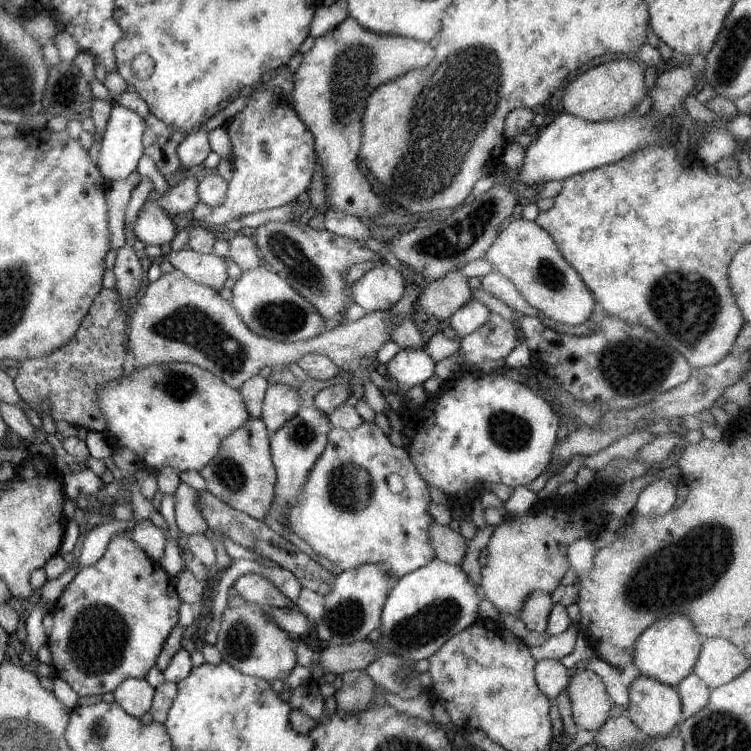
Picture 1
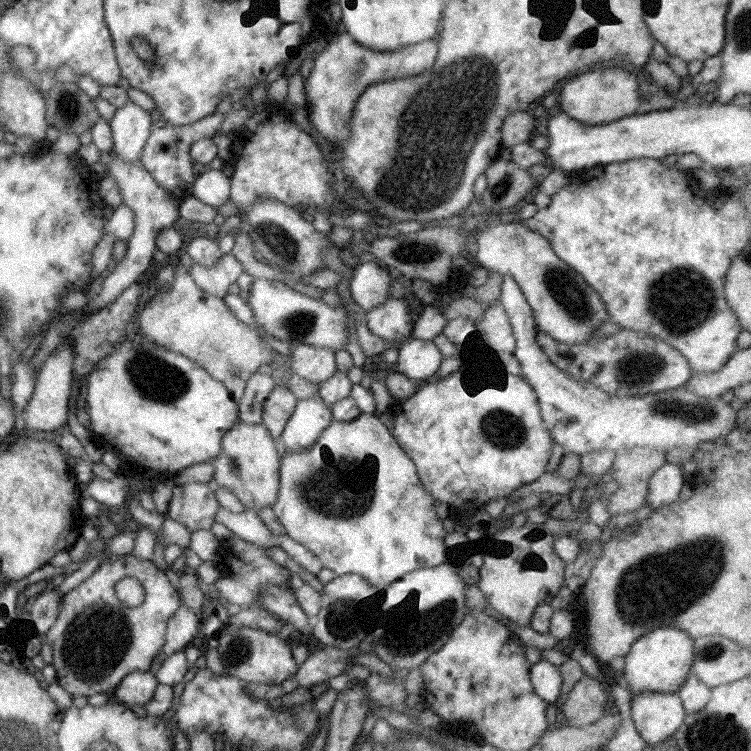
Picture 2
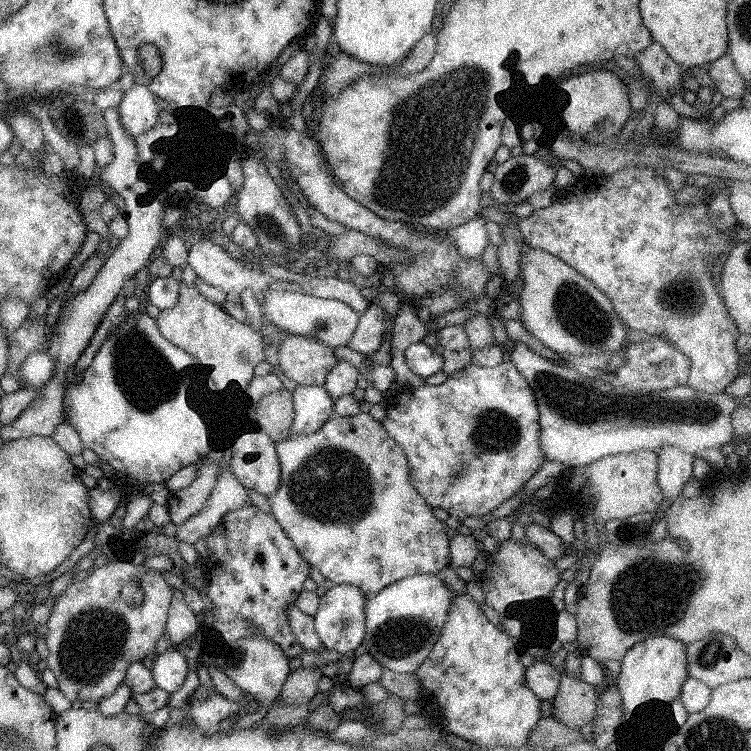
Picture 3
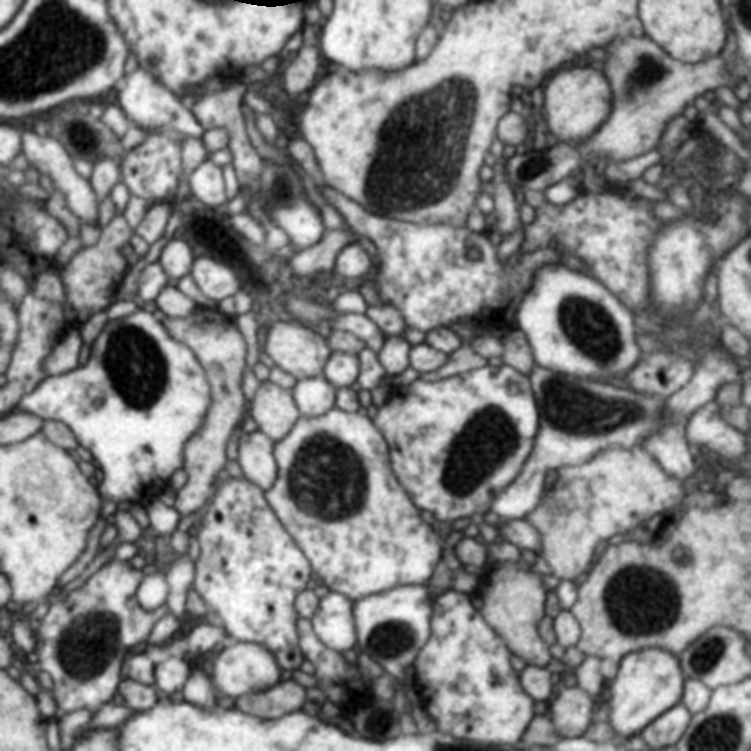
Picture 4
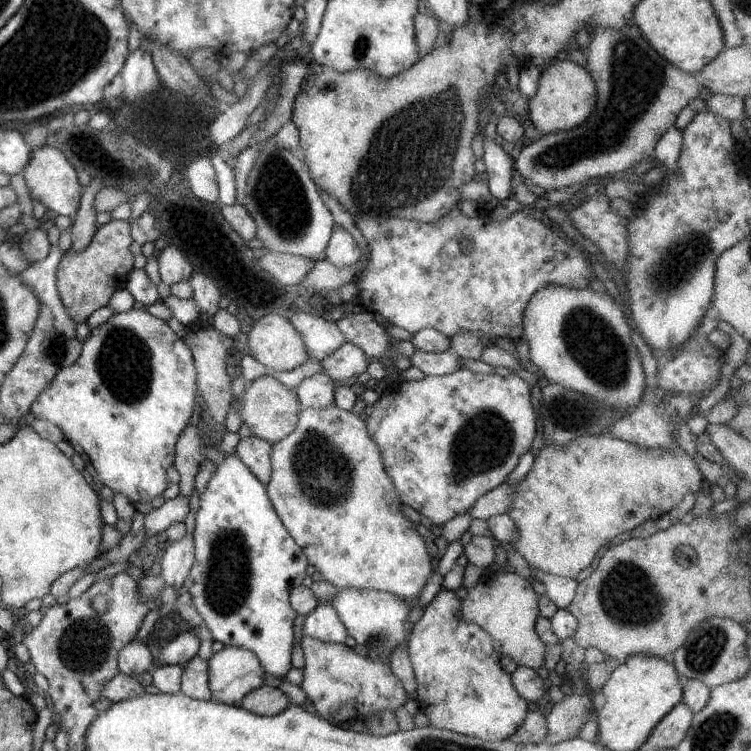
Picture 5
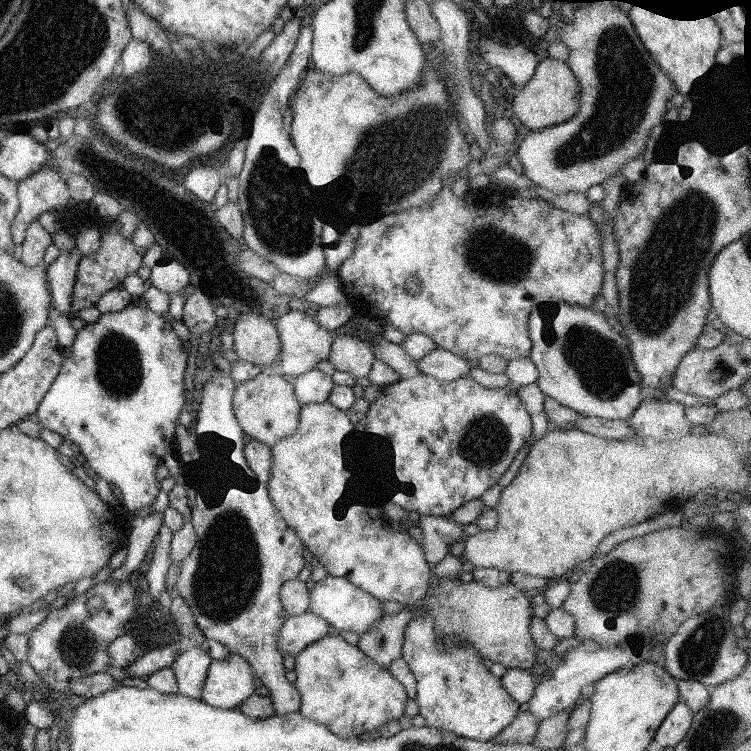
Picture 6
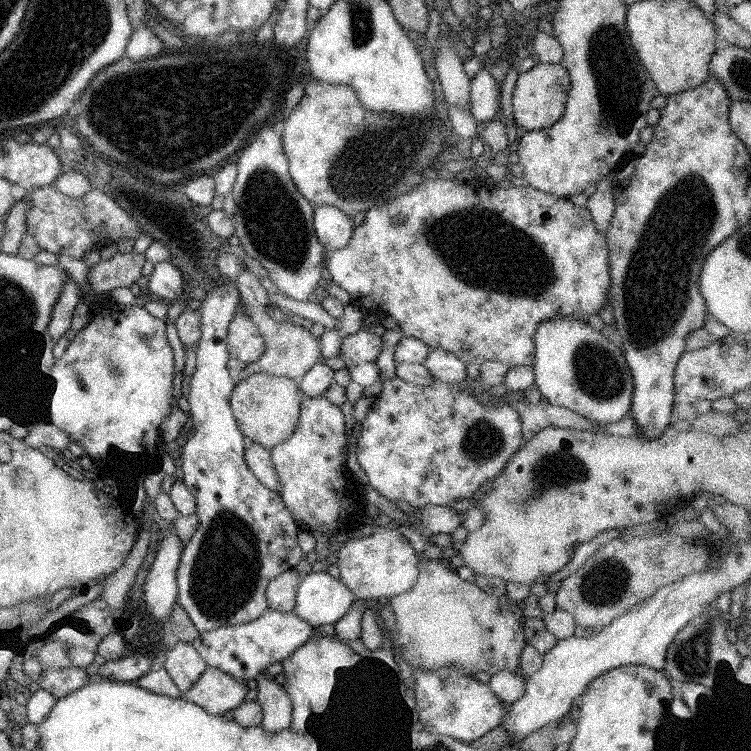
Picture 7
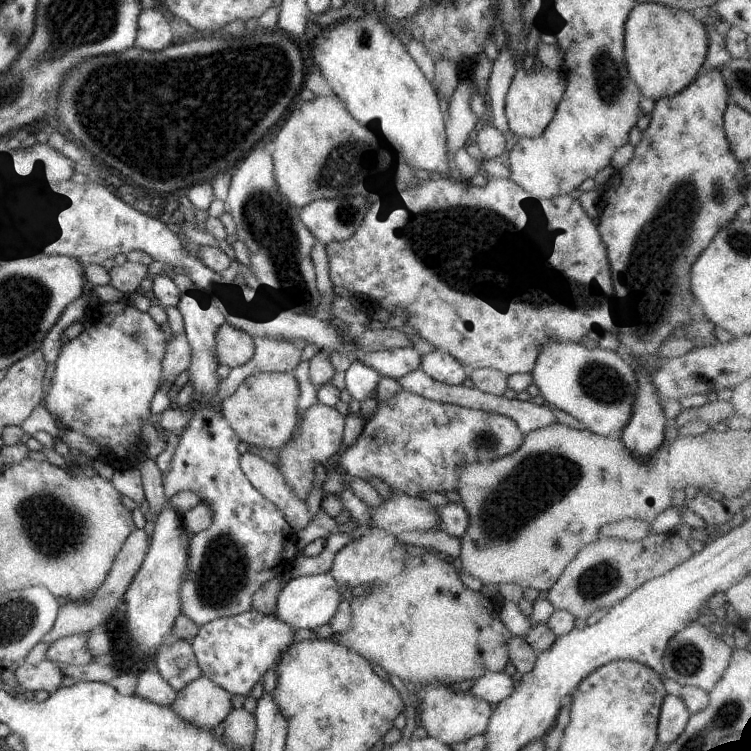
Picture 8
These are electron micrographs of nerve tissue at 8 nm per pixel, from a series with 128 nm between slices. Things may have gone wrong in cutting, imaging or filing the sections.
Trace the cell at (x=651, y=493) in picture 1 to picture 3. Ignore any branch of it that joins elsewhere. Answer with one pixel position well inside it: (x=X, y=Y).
(x=675, y=467)

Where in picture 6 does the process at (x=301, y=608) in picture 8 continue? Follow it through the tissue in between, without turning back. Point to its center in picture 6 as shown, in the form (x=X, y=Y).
(x=345, y=607)

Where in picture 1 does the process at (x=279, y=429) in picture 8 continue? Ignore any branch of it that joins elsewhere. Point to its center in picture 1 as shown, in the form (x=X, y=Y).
(x=281, y=403)

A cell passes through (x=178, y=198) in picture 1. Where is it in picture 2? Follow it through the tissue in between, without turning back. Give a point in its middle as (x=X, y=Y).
(x=153, y=210)

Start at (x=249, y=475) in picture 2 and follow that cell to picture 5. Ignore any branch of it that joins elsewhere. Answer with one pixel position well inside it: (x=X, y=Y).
(x=255, y=454)

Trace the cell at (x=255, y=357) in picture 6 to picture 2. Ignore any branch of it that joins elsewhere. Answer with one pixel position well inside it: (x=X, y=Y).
(x=313, y=364)

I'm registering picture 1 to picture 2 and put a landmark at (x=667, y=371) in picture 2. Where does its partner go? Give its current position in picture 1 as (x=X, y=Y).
(x=667, y=371)

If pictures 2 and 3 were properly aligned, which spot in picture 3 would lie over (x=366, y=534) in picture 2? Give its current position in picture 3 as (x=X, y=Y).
(x=366, y=534)

